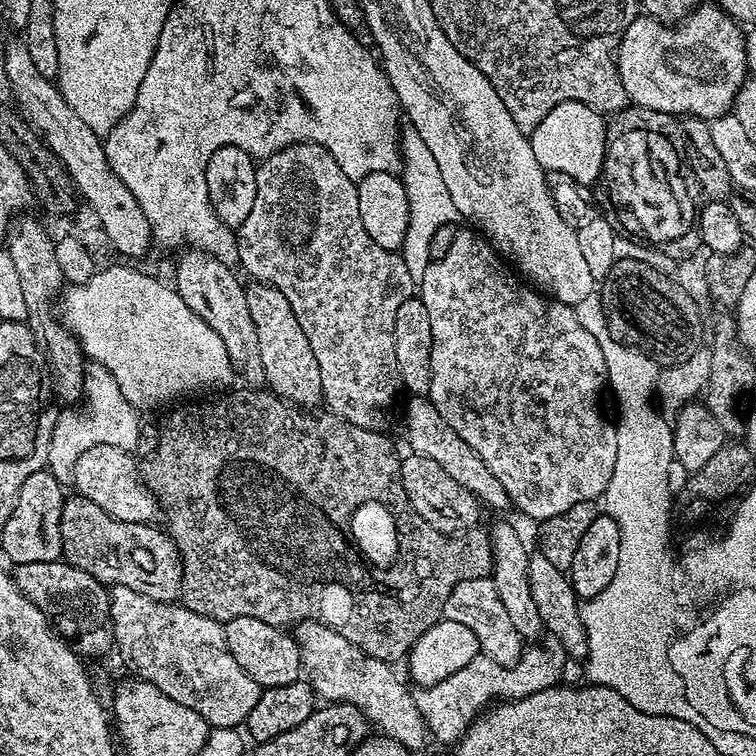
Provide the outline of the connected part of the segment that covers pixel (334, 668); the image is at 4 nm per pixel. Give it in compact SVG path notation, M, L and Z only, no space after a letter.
M316 620L300 621L295 625L294 635L299 646L301 671L308 675L309 684L319 699L358 706L371 725L377 725L383 735L401 742L410 752L429 743L428 728L411 687L398 678L387 661L365 654L342 634Z

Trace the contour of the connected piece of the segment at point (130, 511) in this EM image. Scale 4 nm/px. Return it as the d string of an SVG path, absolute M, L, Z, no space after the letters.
M96 445L82 454L76 464L71 483L79 495L85 496L94 506L102 506L106 514L122 522L153 523L158 516L158 505L140 477L140 466L132 452L118 446Z

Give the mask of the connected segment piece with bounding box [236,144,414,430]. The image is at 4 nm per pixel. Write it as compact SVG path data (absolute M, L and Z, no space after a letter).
M287 144L282 150L264 156L256 165L256 181L258 190L254 194L254 206L250 209L246 222L242 222L236 232L238 264L252 275L253 281L274 286L274 290L282 290L282 295L290 301L290 307L294 309L294 318L298 318L302 331L310 341L310 347L314 349L314 358L318 358L318 370L322 370L323 403L326 408L328 404L327 411L346 422L354 422L354 426L383 429L384 411L391 406L396 391L399 393L402 388L398 374L398 358L394 358L394 318L398 318L398 306L402 306L402 302L413 299L414 296L414 281L410 278L410 270L406 270L406 262L399 251L391 252L378 246L378 242L374 242L374 238L366 234L366 226L362 226L362 218L358 214L357 181L346 178L338 162L334 162L334 158L322 146Z

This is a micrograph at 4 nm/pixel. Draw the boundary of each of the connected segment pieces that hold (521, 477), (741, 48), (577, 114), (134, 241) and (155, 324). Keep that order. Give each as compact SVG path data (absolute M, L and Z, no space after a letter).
M468 230L472 232L457 231L454 242L450 242L450 250L446 250L443 258L438 258L429 264L426 274L422 274L422 278L418 282L418 299L426 306L426 314L430 314L430 334L432 335L432 345L430 346L430 390L427 397L432 401L432 405L438 410L438 414L442 418L446 418L446 422L450 426L450 430L454 430L454 434L458 434L458 438L462 438L462 442L466 442L466 446L470 446L470 450L474 450L474 454L478 456L486 466L486 470L490 470L490 474L494 474L494 478L498 478L498 482L502 486L505 497L509 501L516 503L518 511L526 514L534 519L534 522L541 520L549 520L556 514L562 514L565 510L570 510L570 506L578 506L578 502L599 501L604 495L606 486L610 482L610 474L614 474L614 461L618 458L618 438L616 437L616 424L608 421L604 417L604 412L600 409L600 391L605 391L608 382L608 371L606 370L606 358L602 354L602 346L598 346L598 342L594 338L594 334L590 334L590 330L586 330L586 326L582 326L582 322L578 322L576 310L573 305L563 304L555 298L549 298L543 291L537 290L531 283L525 282L505 261L499 252L480 235L479 231Z
M716 2L697 3L675 26L655 20L653 16L641 14L634 22L630 22L630 26L620 36L620 42L616 45L616 69L629 101L635 107L656 111L664 116L697 116L700 120L711 122L733 111L738 90L749 79L744 37L741 25Z
M562 102L530 134L534 158L549 172L570 174L581 186L601 179L604 171L605 117L582 102Z
M23 39L12 40L4 48L2 62L6 66L6 76L17 99L18 111L37 133L42 137L48 149L66 166L73 177L82 200L92 207L100 228L118 247L128 252L138 252L147 244L153 243L152 227L142 214L142 206L138 206L138 198L126 190L122 178L114 174L110 162L106 158L106 150L101 133L90 130L82 118L70 110L66 98L62 98L59 87L53 81L42 78L38 70L34 70L34 62L30 62L30 50Z
M116 264L113 268L101 267L85 284L64 288L58 310L59 313L61 310L68 330L80 341L85 357L110 370L128 405L137 410L160 408L179 396L195 397L192 396L195 392L227 389L232 376L234 380L230 354L226 354L222 338L218 338L218 334L214 334L214 330L210 330L210 326L206 326L206 322L198 318L186 302L182 302L171 283L163 284L136 268L127 268L124 264Z

